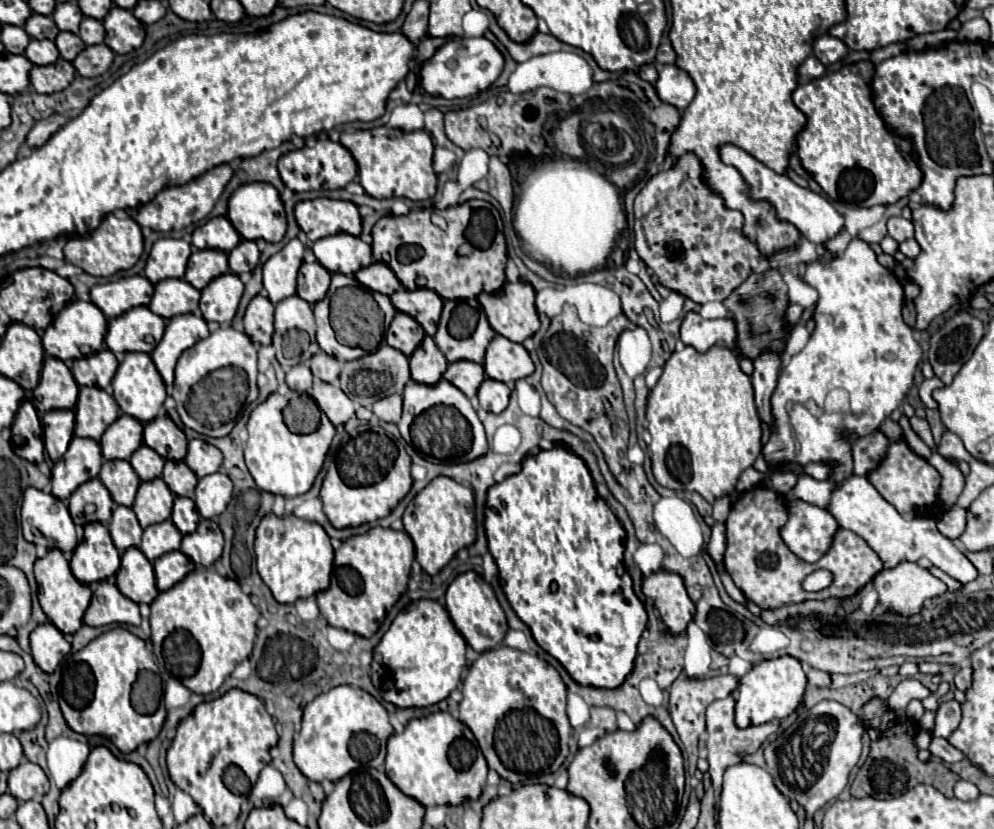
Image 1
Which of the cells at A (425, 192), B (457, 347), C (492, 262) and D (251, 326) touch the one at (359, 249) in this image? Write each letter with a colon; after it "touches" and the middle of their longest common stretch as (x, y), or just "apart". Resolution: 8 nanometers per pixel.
A: apart
B: apart
C: touches (372, 252)
D: apart

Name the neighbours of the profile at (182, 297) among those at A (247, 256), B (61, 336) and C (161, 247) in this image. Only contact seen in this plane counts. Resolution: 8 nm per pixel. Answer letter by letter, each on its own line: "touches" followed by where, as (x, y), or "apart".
A: apart
B: apart
C: touches (169, 278)

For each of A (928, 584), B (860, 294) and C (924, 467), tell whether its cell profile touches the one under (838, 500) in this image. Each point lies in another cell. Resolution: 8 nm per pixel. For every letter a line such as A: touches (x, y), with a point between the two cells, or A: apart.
A: touches (902, 562)
B: touches (839, 483)
C: touches (887, 500)

